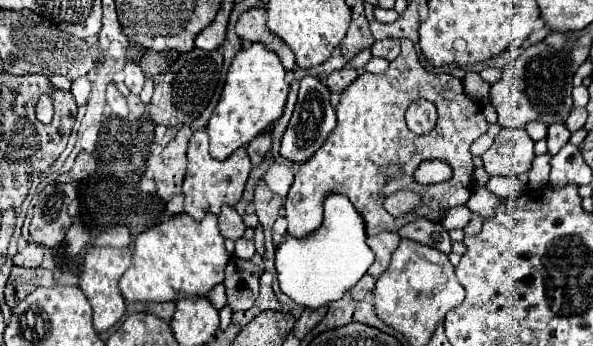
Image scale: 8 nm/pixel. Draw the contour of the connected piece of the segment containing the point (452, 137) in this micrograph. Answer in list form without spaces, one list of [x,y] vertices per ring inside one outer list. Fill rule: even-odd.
[[[405,39],[401,41],[401,53],[395,61],[391,61],[389,69],[385,73],[361,73],[343,93],[339,99],[339,105],[335,107],[337,111],[337,129],[333,129],[333,133],[329,133],[329,141],[325,141],[325,145],[313,155],[313,159],[303,161],[297,165],[297,173],[295,173],[295,181],[285,197],[285,217],[287,217],[287,233],[293,237],[305,237],[307,233],[311,233],[313,229],[317,229],[323,221],[323,199],[331,193],[341,193],[345,197],[349,197],[349,201],[355,205],[357,213],[365,219],[367,225],[367,233],[375,235],[379,231],[399,231],[401,225],[415,221],[417,217],[427,217],[433,221],[441,221],[441,217],[445,215],[445,211],[449,207],[455,205],[463,205],[467,203],[467,199],[471,197],[471,173],[473,173],[473,161],[471,161],[471,143],[481,137],[489,123],[483,115],[483,105],[479,101],[473,101],[465,89],[463,89],[463,81],[453,77],[451,73],[435,73],[431,69],[425,69],[419,61],[419,55],[415,51],[413,41]],[[415,99],[427,99],[431,103],[435,103],[439,119],[437,125],[425,133],[425,135],[415,135],[413,131],[407,129],[405,123],[405,111],[407,107],[415,101]],[[429,159],[439,159],[445,161],[451,169],[453,169],[453,177],[445,183],[437,183],[437,185],[421,185],[415,181],[413,171]],[[397,163],[403,167],[403,177],[401,179],[385,179],[385,167]],[[399,189],[409,189],[413,193],[417,193],[421,197],[419,207],[413,213],[405,213],[403,217],[393,217],[391,213],[385,211],[383,207],[383,199]]]

